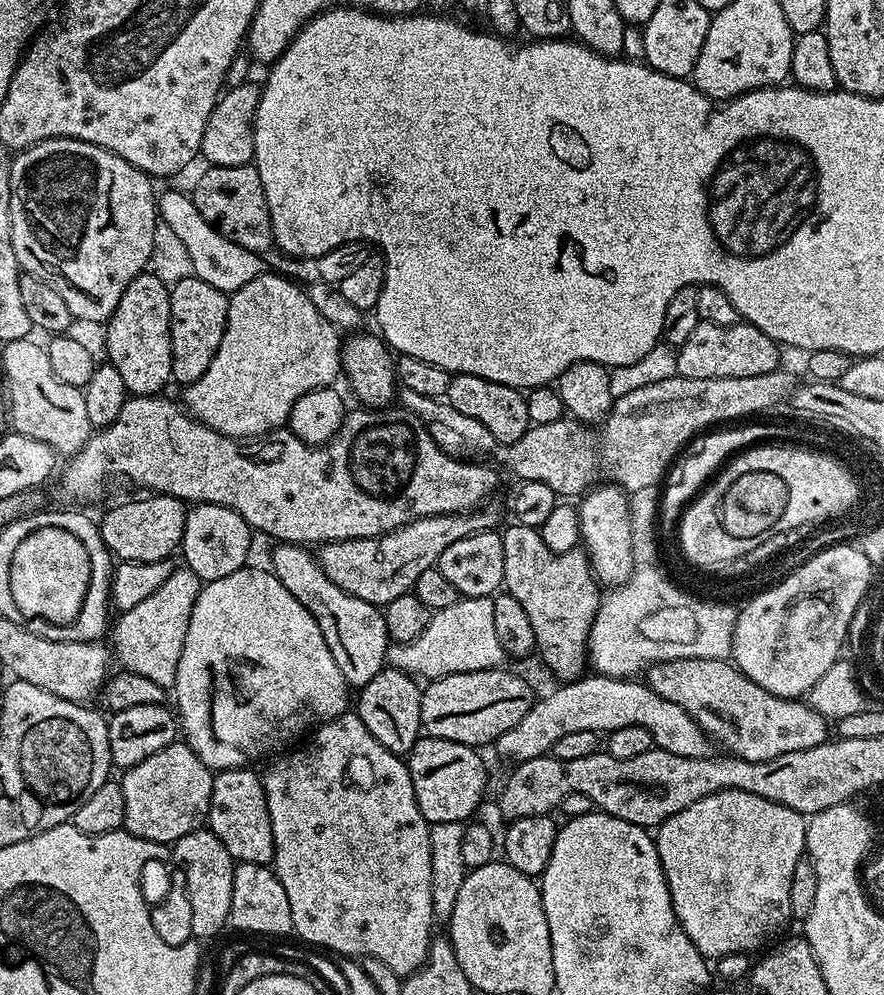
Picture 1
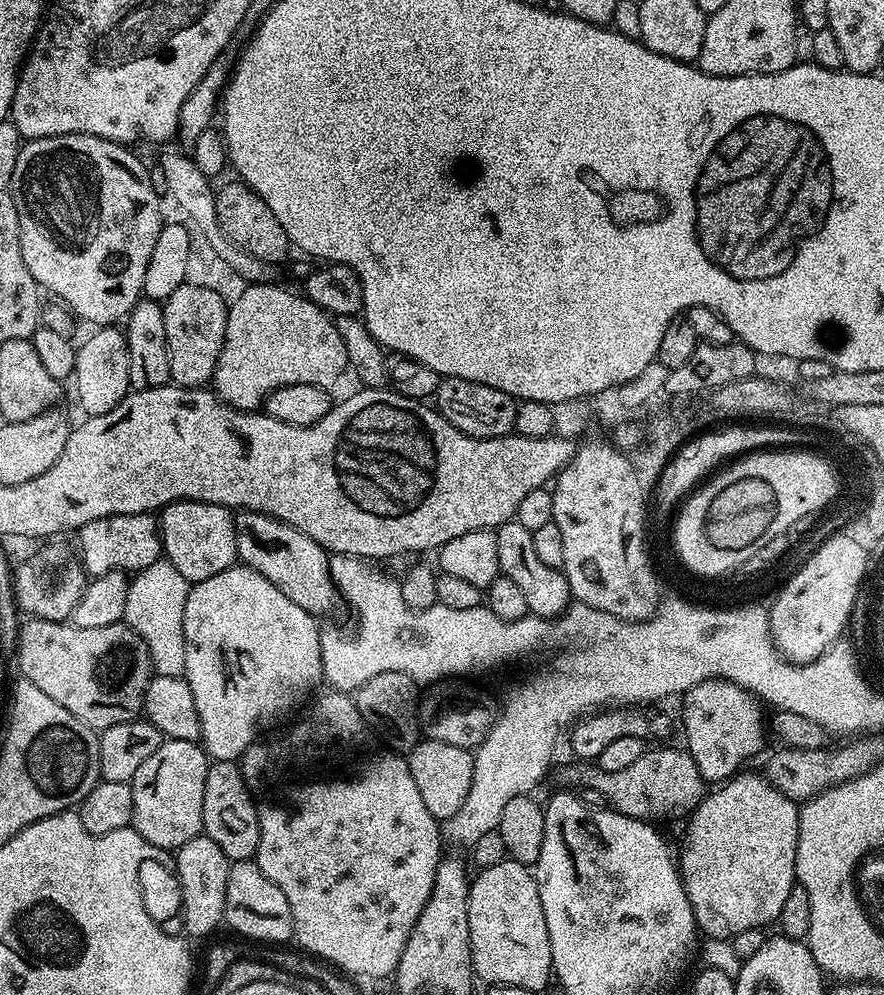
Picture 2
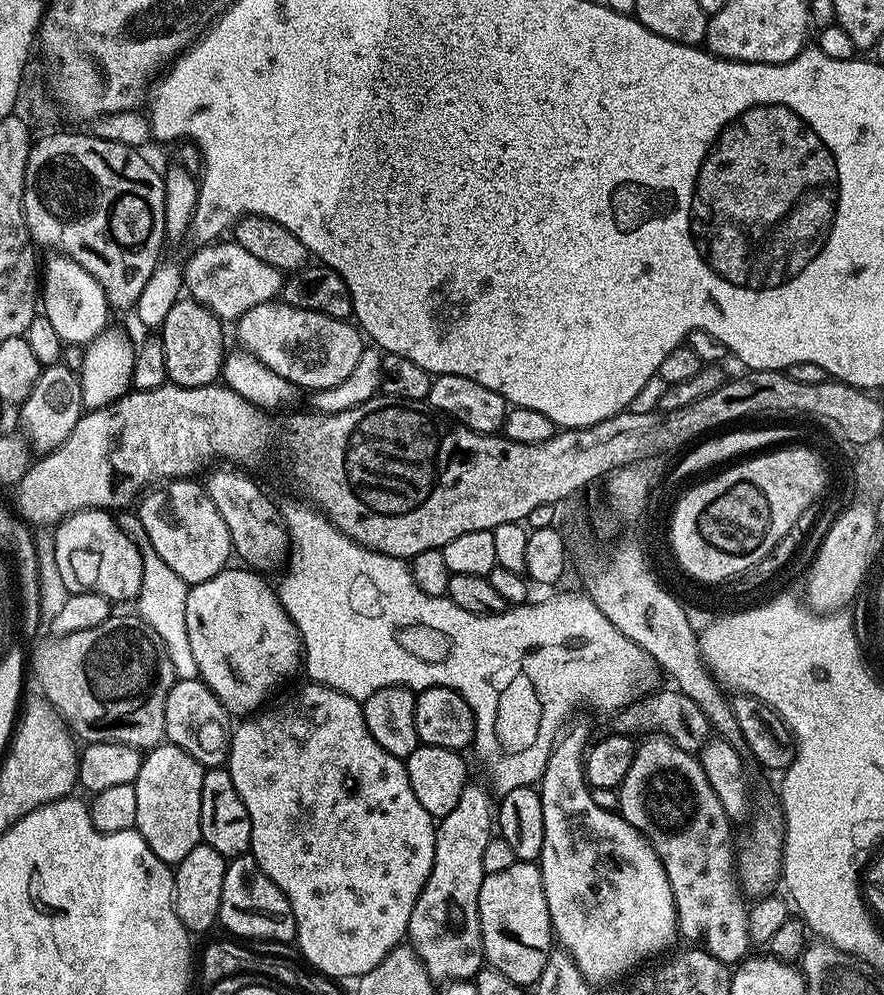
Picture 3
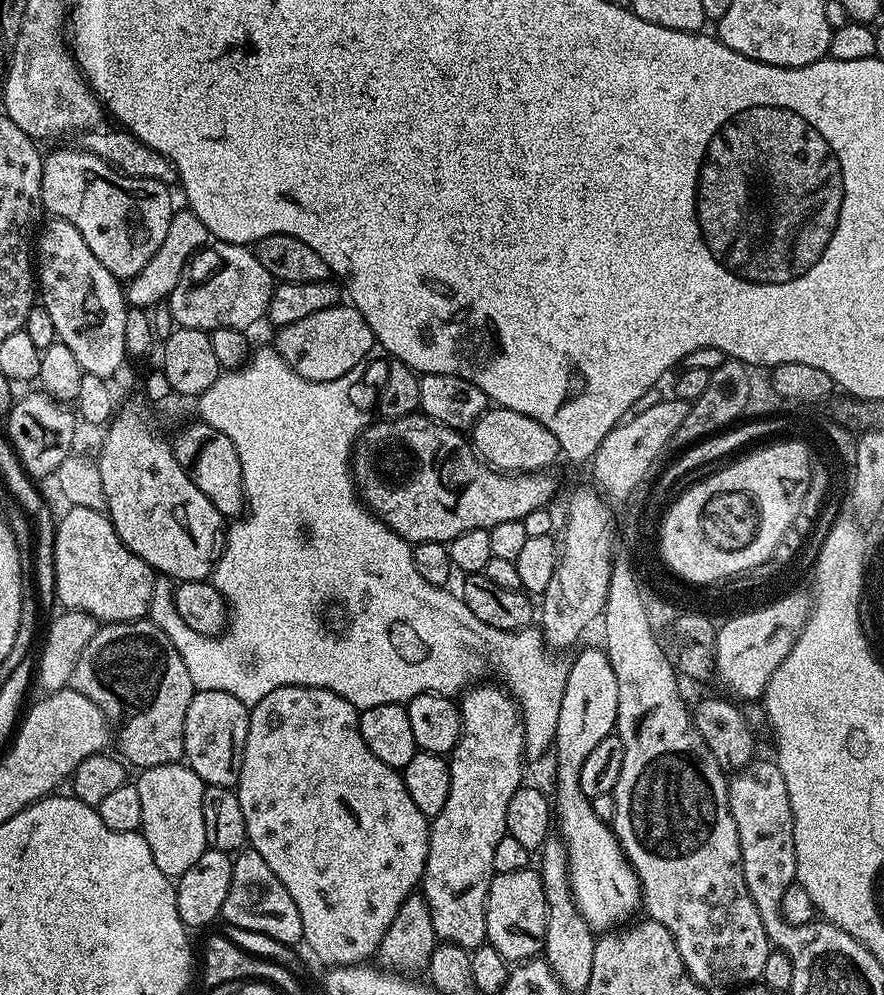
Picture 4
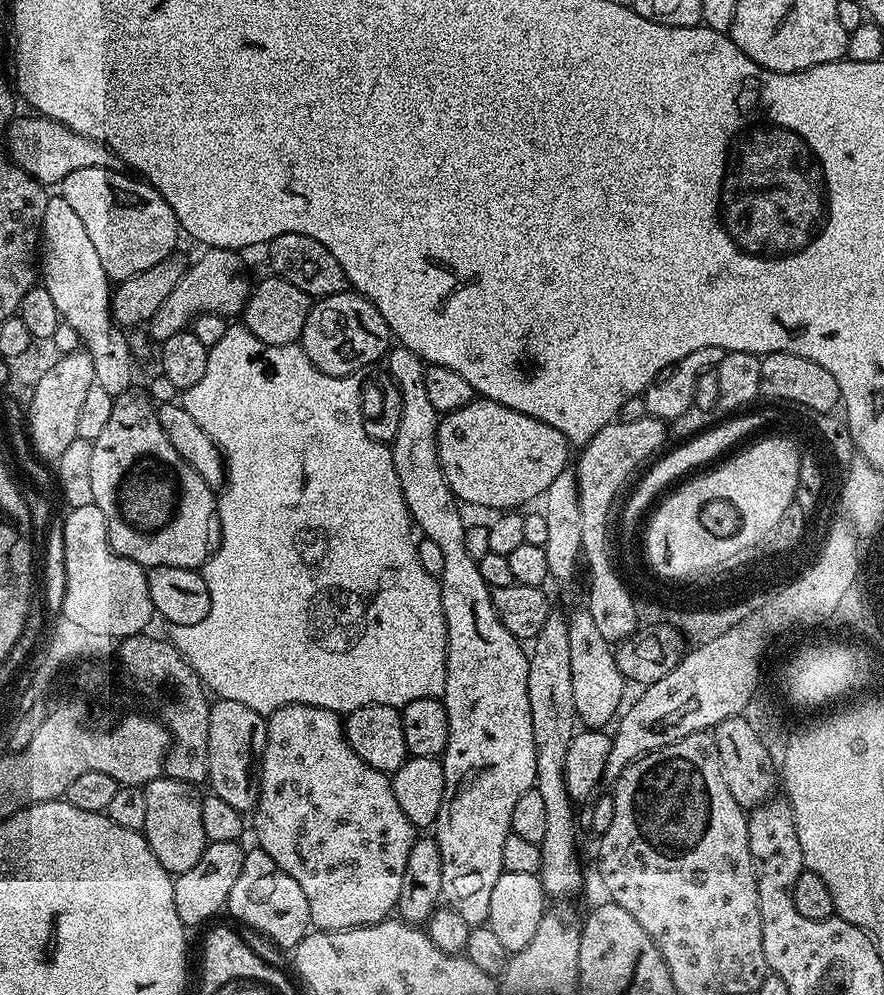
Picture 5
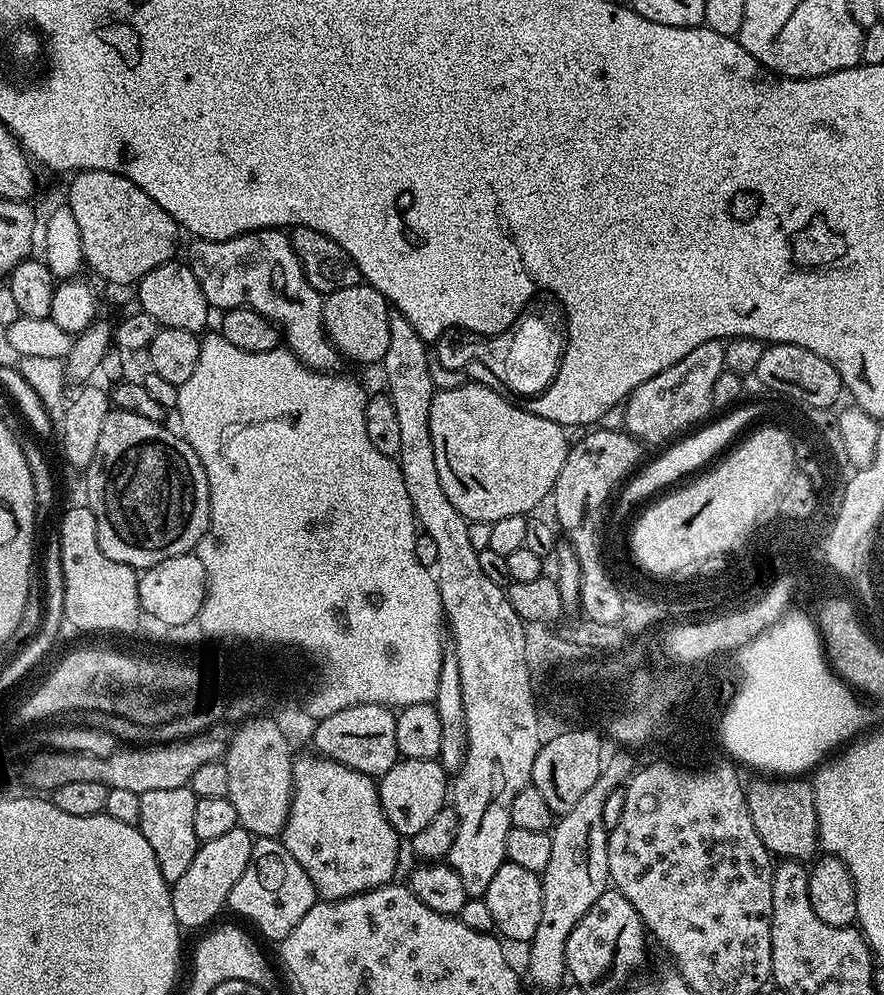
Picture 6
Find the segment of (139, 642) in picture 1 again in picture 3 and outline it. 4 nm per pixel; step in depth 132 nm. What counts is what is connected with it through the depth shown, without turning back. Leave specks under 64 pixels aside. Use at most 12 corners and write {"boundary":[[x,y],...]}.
{"boundary":[[135,511],[117,526],[140,547],[140,619],[166,642],[181,680],[200,670],[188,645],[189,585],[156,556]]}

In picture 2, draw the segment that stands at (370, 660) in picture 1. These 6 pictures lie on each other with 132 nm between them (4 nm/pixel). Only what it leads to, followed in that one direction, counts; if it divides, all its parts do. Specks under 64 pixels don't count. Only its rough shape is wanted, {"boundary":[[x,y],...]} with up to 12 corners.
{"boundary":[[264,512],[235,517],[239,563],[317,618],[341,607],[330,553]]}

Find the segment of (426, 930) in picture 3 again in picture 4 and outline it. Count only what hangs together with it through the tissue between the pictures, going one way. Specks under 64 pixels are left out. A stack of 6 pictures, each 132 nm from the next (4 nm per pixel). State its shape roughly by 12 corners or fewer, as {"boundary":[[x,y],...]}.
{"boundary":[[507,687],[459,697],[450,794],[431,821],[437,941],[486,940],[494,846],[525,783]]}

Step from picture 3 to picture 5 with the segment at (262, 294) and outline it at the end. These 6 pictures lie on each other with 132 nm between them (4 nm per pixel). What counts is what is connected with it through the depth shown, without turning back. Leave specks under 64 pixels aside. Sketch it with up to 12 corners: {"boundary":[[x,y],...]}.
{"boundary":[[208,248],[146,322],[161,344],[204,313],[239,315],[250,280]]}

